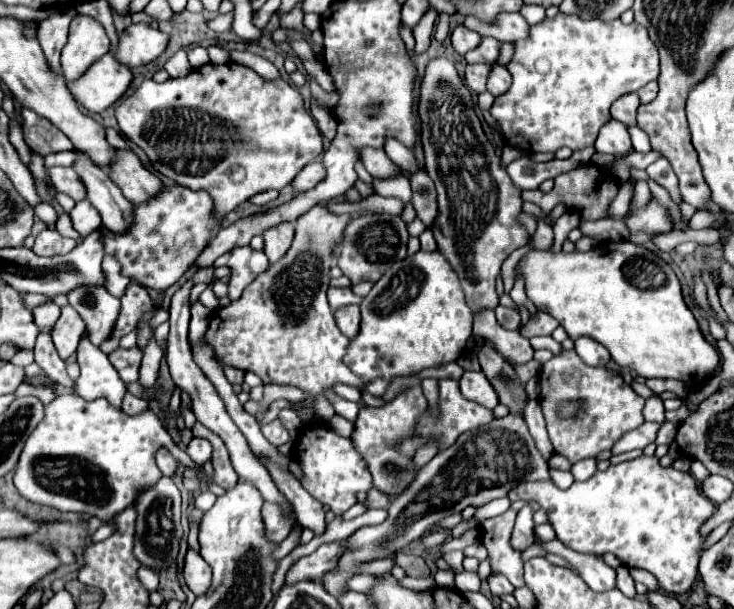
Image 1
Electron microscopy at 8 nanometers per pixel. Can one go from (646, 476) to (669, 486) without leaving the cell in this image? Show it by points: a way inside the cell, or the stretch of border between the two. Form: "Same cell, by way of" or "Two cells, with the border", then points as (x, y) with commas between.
Same cell, by way of (669, 485)

